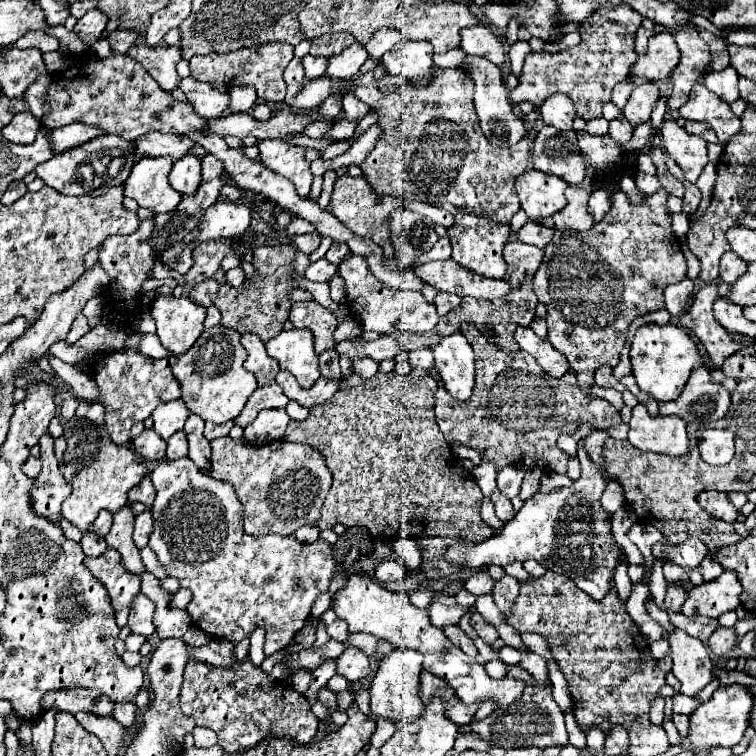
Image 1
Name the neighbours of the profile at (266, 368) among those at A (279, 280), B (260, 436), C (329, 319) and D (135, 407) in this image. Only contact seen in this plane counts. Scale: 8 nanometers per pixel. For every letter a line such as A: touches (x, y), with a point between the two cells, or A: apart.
A: touches (255, 336)
B: apart
C: apart
D: apart

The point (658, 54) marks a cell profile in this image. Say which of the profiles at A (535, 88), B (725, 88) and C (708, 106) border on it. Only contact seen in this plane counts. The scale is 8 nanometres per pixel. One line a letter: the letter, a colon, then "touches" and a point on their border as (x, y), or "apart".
A: touches (633, 65)
B: apart
C: apart

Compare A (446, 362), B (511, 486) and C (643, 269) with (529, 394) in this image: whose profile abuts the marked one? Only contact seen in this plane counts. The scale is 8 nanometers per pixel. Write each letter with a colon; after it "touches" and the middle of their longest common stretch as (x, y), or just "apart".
A: touches (474, 371)
B: touches (512, 464)
C: touches (578, 385)

